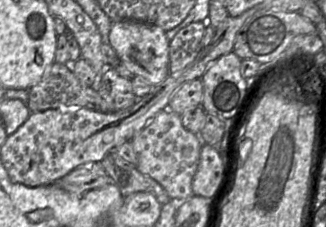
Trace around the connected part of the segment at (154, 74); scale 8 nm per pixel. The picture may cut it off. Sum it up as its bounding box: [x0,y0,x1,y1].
[109,21,169,85]

